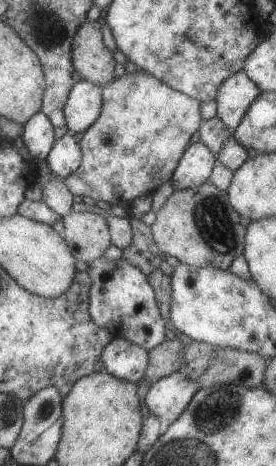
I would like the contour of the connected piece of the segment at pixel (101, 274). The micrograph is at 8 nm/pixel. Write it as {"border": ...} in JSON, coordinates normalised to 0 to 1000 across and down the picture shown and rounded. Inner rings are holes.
{"border":[[[377,549],[319,564],[319,594],[333,603],[322,627],[322,672],[348,697],[391,706],[413,719],[460,723],[536,755],[601,730],[609,708],[576,665],[540,594],[493,569],[446,554],[391,560]]]}

